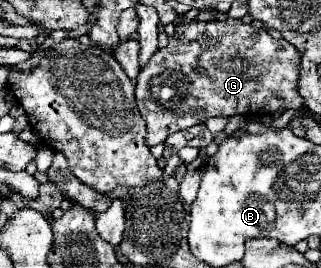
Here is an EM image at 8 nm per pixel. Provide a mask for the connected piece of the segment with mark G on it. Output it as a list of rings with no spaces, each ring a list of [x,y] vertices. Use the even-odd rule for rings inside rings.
[[[240,19],[224,21],[190,21],[178,23],[176,33],[170,37],[164,49],[152,55],[152,61],[144,65],[136,79],[136,103],[146,121],[146,145],[166,141],[174,131],[188,129],[192,125],[204,123],[208,117],[232,117],[232,115],[264,115],[276,109],[300,109],[304,107],[302,97],[298,97],[298,73],[300,55],[286,39],[272,37],[266,29],[256,25],[246,25]]]

